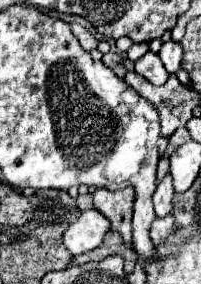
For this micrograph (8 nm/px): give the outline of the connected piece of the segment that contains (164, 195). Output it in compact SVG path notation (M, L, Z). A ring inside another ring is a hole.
M165 175L165 179L159 181L155 193L153 193L153 207L157 217L165 217L171 213L171 203L173 203L173 183L171 183L171 175Z

